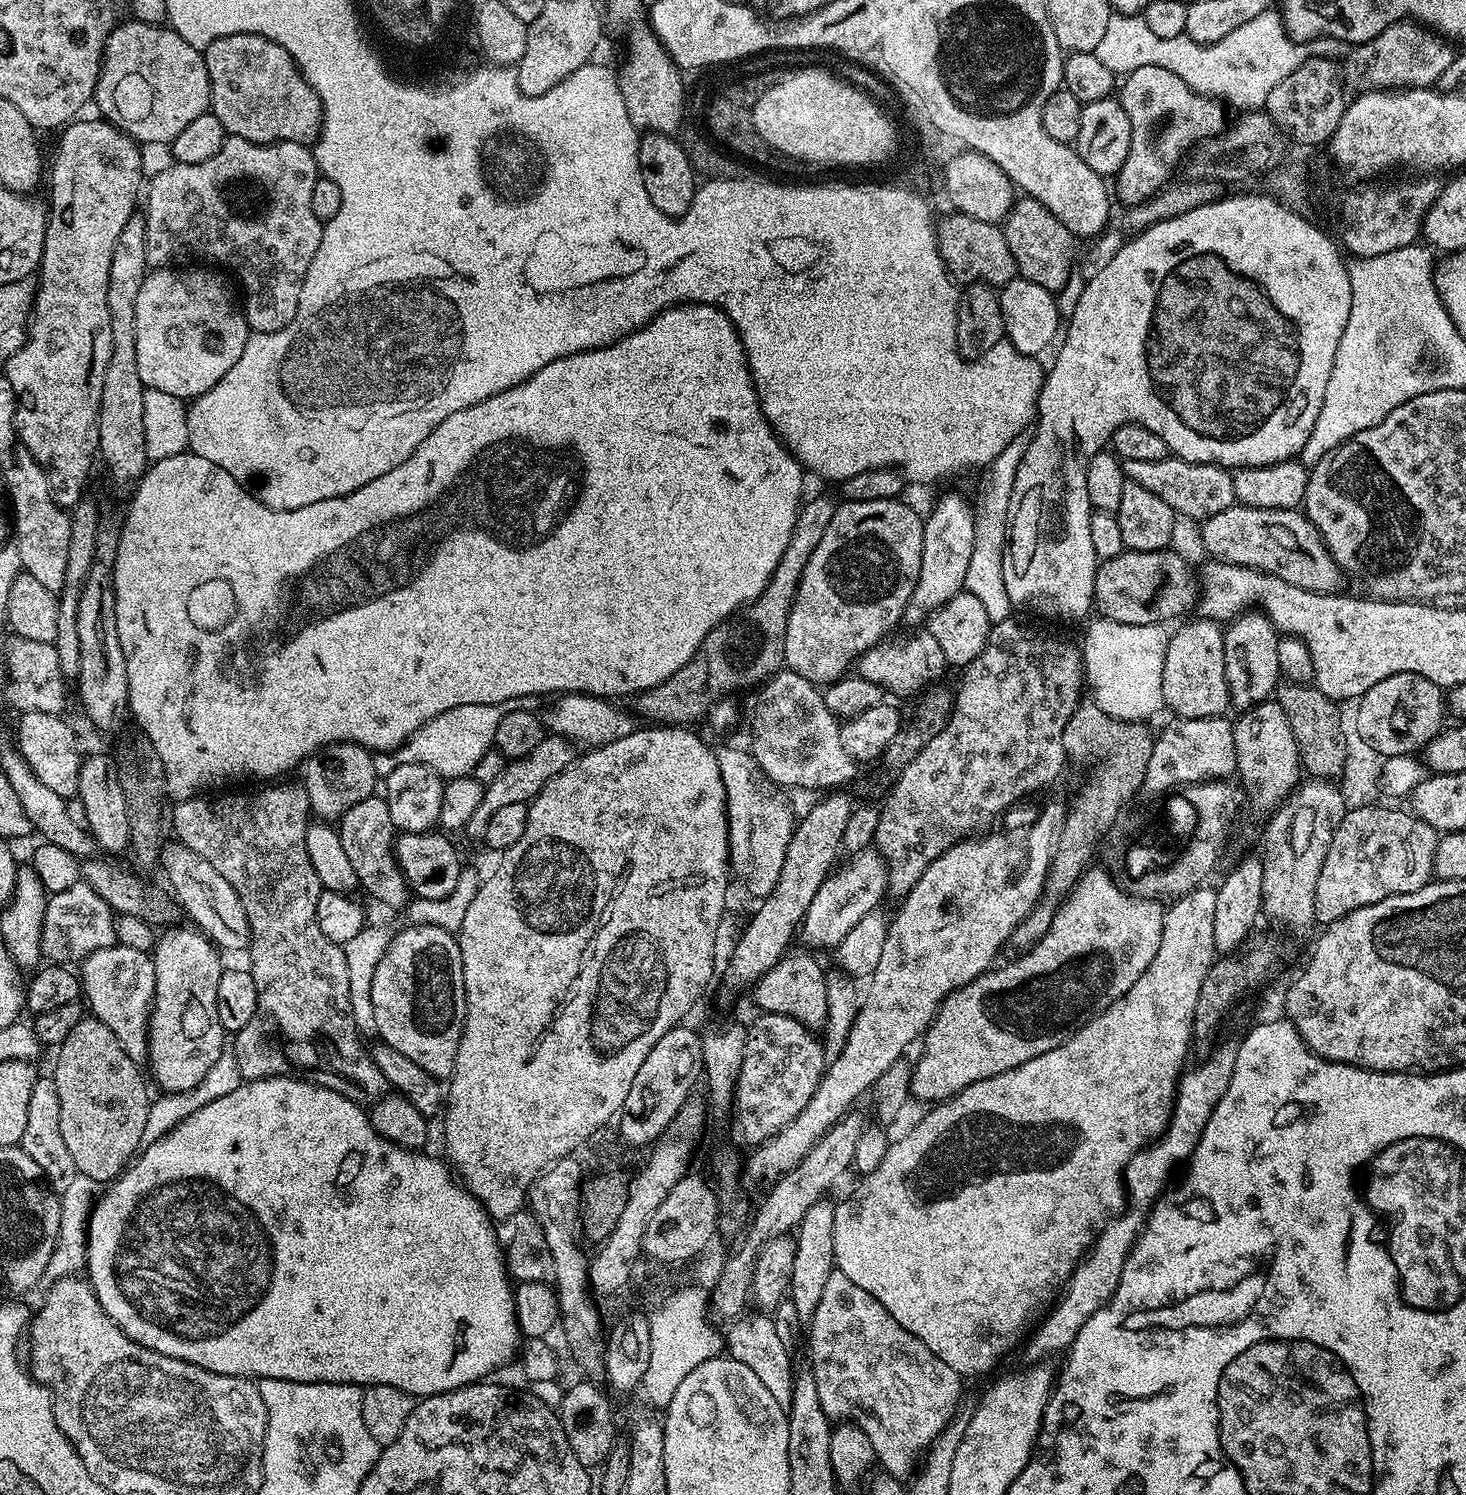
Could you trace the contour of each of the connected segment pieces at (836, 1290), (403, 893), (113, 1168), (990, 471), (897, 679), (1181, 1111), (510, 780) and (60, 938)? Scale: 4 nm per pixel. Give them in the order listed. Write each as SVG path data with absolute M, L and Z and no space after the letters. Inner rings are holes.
M833 1270L823 1287L810 1323L806 1328L808 1352L812 1355L810 1369L817 1383L822 1410L832 1422L851 1422L865 1432L875 1452L879 1467L889 1476L908 1478L918 1461L936 1441L938 1434L952 1421L960 1404L960 1373L950 1370L914 1334L910 1334L862 1286L854 1286L846 1274Z
M373 794L346 810L338 821L342 846L354 866L354 874L361 889L377 896L388 908L403 909L410 899L409 884L396 864L393 841L398 831L390 822L390 806L383 795Z
M85 1018L78 1026L69 1028L68 1037L59 1045L56 1056L54 1079L58 1086L60 1117L62 1118L62 1139L65 1140L77 1173L89 1175L101 1182L111 1182L130 1164L140 1152L139 1139L145 1129L147 1110L150 1103L148 1088L140 1077L137 1061L127 1056L122 1042L114 1031L95 1018Z
M1021 435L1012 440L1009 446L990 464L985 471L986 478L980 490L978 502L974 506L975 540L973 553L970 554L969 569L966 570L965 591L968 591L982 603L987 618L992 623L1009 619L1012 614L1012 603L1006 592L1005 575L1002 574L1004 553L1007 549L1007 527L1010 494L1013 492L1014 478L1021 464L1029 437Z
M916 630L913 636L905 640L885 638L874 647L861 652L854 664L855 675L869 680L872 684L881 684L889 693L896 696L912 696L923 693L929 686L935 685L936 680L946 669L946 661L942 654L942 646L934 639L934 634L927 630Z
M1235 1043L1224 1044L1215 1049L1207 1058L1199 1061L1197 1068L1189 1067L1181 1075L1176 1085L1176 1098L1172 1102L1172 1114L1168 1124L1159 1136L1147 1146L1136 1152L1124 1172L1126 1189L1126 1211L1117 1214L1100 1229L1090 1251L1072 1269L1072 1275L1063 1289L1064 1297L1052 1308L1052 1313L1040 1324L1040 1329L1029 1335L1029 1361L1044 1362L1047 1356L1055 1352L1063 1353L1071 1348L1078 1330L1086 1326L1086 1318L1108 1303L1118 1286L1118 1278L1122 1274L1122 1266L1126 1262L1132 1243L1140 1235L1148 1211L1152 1205L1164 1195L1169 1187L1168 1179L1176 1167L1192 1159L1192 1151L1202 1138L1202 1130L1206 1130L1206 1122L1210 1122L1210 1114L1218 1106L1222 1094L1226 1094L1226 1086L1230 1086L1230 1078L1234 1074L1234 1062L1238 1058L1238 1047Z
M548 734L545 735L544 740L538 742L534 750L524 757L518 757L505 763L500 769L498 778L494 778L494 782L490 782L485 787L482 802L478 802L478 808L474 810L474 814L470 814L466 829L467 835L483 838L490 818L494 818L494 814L498 814L498 810L502 810L502 806L528 804L535 800L537 794L546 786L546 782L550 782L555 776L562 774L562 770L570 767L577 756L577 749L571 740L566 740L563 736Z
M74 883L66 890L49 895L46 914L42 922L40 951L53 964L75 965L93 955L95 951L117 945L116 923L117 917L112 908L89 884Z

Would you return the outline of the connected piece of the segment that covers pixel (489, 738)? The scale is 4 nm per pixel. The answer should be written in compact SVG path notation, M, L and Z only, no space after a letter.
M494 704L454 706L454 710L446 710L425 722L406 743L395 749L395 763L421 764L434 770L441 778L469 775L474 766L478 766L482 754L493 751L501 713Z

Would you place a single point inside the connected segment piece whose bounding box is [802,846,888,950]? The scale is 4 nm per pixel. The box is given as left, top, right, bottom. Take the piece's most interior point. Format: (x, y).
(845, 897)

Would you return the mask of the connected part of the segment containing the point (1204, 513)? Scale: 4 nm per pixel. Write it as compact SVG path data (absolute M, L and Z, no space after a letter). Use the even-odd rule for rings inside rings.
M1169 454L1162 462L1130 462L1125 460L1123 466L1125 477L1128 480L1138 482L1138 486L1143 486L1146 490L1151 490L1158 498L1162 498L1162 502L1166 502L1166 506L1170 506L1170 510L1174 510L1177 517L1180 518L1189 516L1190 519L1196 520L1195 522L1203 522L1214 514L1222 514L1222 510L1226 510L1230 505L1236 503L1232 472L1227 468L1220 467L1219 464L1186 462L1180 456Z

